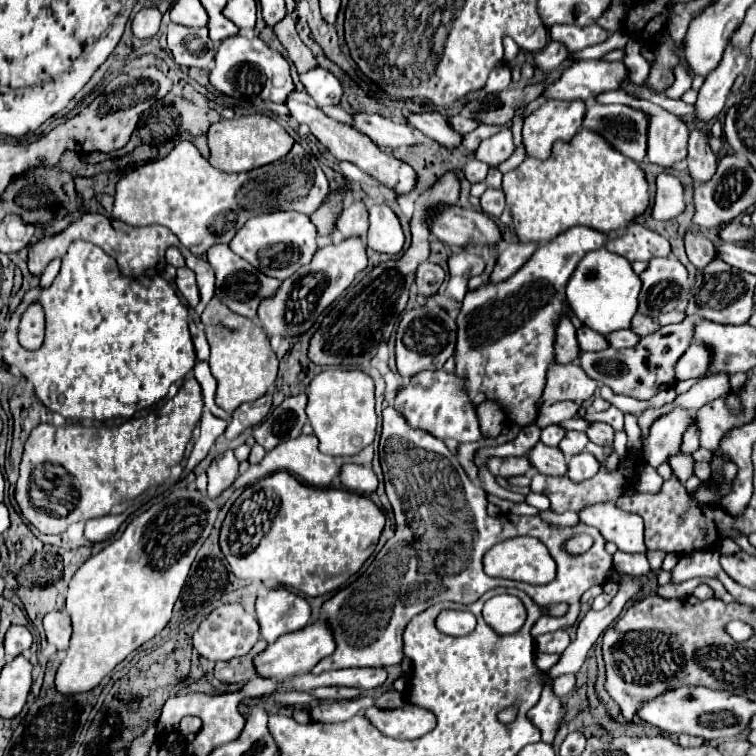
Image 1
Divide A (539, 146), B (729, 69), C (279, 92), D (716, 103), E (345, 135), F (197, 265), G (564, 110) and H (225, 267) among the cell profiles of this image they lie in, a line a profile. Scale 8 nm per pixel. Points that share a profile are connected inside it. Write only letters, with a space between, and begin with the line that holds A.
A G
B D
C
E
F
H

